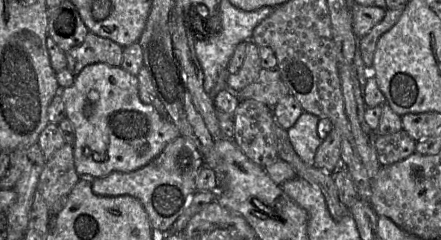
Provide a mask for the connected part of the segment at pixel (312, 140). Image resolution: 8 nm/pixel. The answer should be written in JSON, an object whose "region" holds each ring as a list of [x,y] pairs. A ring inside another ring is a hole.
{"region":[[[303,111],[295,125],[287,130],[296,153],[309,166],[314,166],[316,151],[322,142],[317,132],[319,119]]]}

